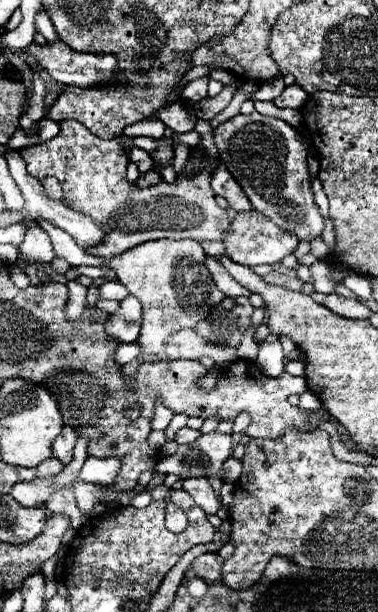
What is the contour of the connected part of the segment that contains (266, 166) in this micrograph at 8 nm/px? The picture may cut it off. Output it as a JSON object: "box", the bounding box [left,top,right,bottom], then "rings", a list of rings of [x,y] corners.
{"box":[215,111,323,241],"rings":[[[257,111],[249,115],[239,113],[215,129],[215,141],[221,161],[257,211],[263,211],[275,225],[295,233],[299,239],[311,241],[321,235],[323,217],[311,189],[311,173],[307,165],[309,147],[303,143],[297,129]]]}

